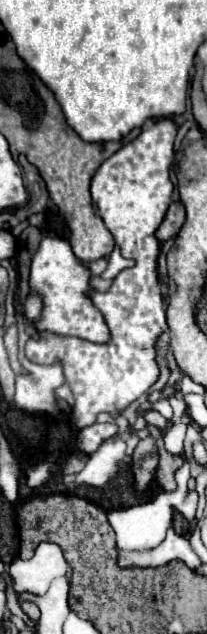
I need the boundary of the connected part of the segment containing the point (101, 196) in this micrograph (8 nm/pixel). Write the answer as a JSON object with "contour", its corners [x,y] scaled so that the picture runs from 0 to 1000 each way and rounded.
{"contour":[[[773,186],[754,189],[725,202],[686,205],[657,221],[628,227],[589,230],[560,243],[541,243],[522,252],[493,256],[493,262],[464,268],[444,281],[444,315],[473,325],[473,338],[502,347],[512,360],[541,366],[560,385],[589,391],[589,404],[647,407],[657,420],[628,426],[589,426],[560,438],[551,448],[522,461],[454,461],[444,476],[473,483],[473,489],[502,495],[512,511],[531,517],[541,536],[522,543],[444,543],[415,536],[377,533],[309,533],[309,530],[261,530],[193,524],[193,536],[135,536],[126,543],[126,562],[155,571],[184,574],[242,574],[242,571],[300,571],[319,606],[338,606],[353,632],[329,632],[338,644],[343,666],[372,675],[396,678],[415,672],[444,672],[464,666],[473,650],[570,650],[609,644],[628,634],[647,634],[667,625],[686,625],[754,599],[763,599],[763,577],[744,568],[744,539],[763,530],[802,521],[802,502],[783,489],[783,461],[763,448],[763,432],[754,432],[754,407],[773,397],[773,382],[744,372],[754,360],[773,356],[821,319],[831,319],[831,300],[841,290],[821,284],[821,265],[841,256],[841,218],[860,211],[860,199],[831,186]]]}

